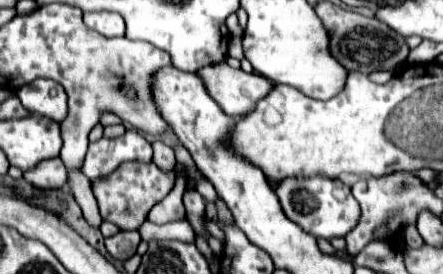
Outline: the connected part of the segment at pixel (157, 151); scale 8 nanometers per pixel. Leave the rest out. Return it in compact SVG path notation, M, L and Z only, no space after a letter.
M161 139L153 141L153 161L161 167L161 169L171 169L175 163L175 153L169 145L165 145Z

